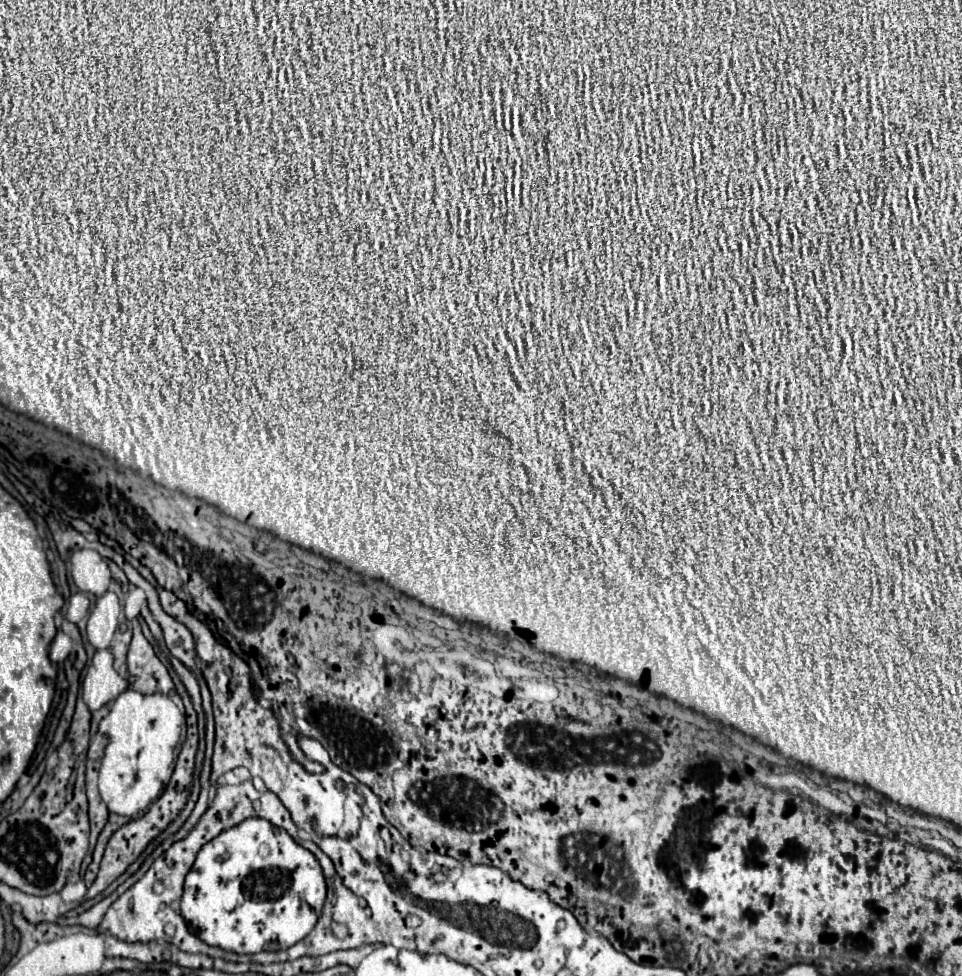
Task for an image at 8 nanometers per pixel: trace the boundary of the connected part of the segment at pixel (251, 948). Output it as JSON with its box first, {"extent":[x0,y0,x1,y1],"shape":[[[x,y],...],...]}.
{"extent":[180,818,326,954],"shape":[[[248,818],[200,848],[192,870],[186,874],[180,914],[186,920],[188,930],[202,942],[236,954],[256,954],[262,950],[286,950],[300,942],[314,928],[324,898],[326,882],[314,854],[296,844],[282,828],[276,828],[274,832],[274,826],[268,820]]]}

